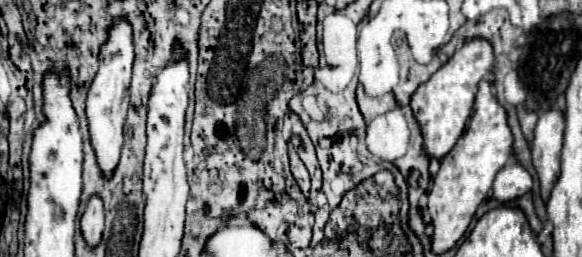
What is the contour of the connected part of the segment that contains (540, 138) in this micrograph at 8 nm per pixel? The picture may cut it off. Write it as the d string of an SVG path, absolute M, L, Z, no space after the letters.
M548 109L546 113L540 113L534 129L532 161L540 177L540 189L544 199L548 199L560 173L564 129L566 129L566 119L560 109Z

